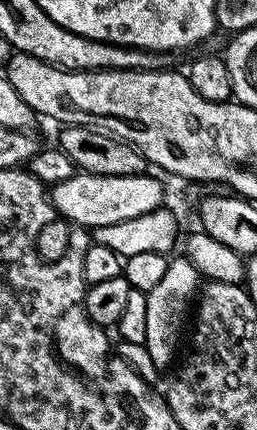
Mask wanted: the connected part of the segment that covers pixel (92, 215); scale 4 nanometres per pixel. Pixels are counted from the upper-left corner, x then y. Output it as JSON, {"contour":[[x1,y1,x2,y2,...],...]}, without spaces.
{"contour":[[146,173,138,178,104,178,103,175,73,174,67,180,54,184,49,191,49,198,54,212,60,217,77,224,77,227,85,228,99,227,102,224,112,224,117,220,124,220,126,217,134,217,142,210,157,209,164,204,164,184,160,178]]}

